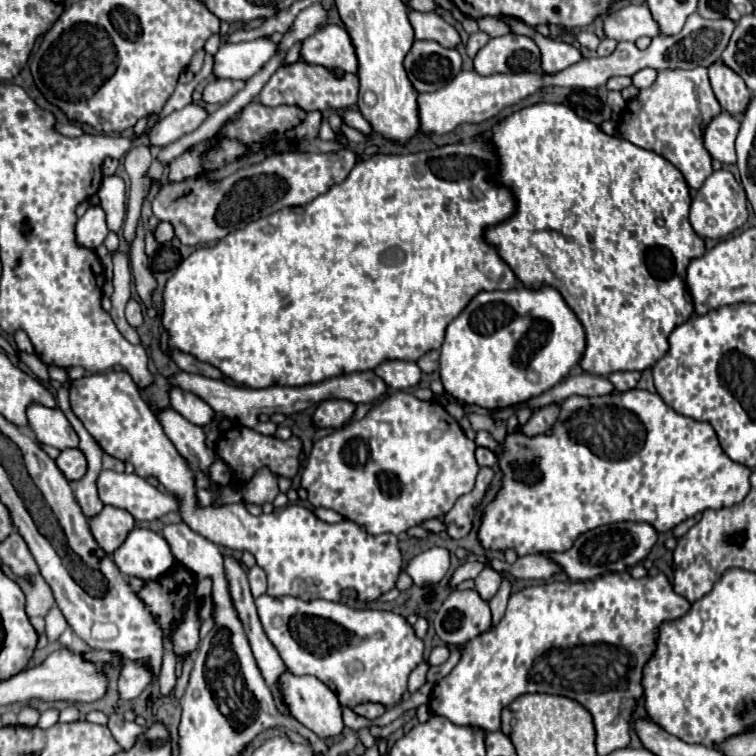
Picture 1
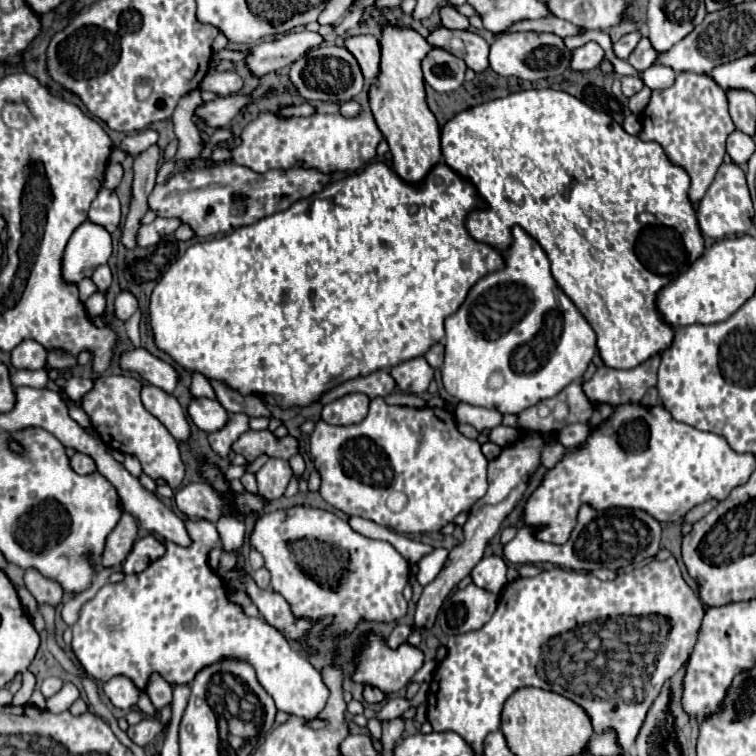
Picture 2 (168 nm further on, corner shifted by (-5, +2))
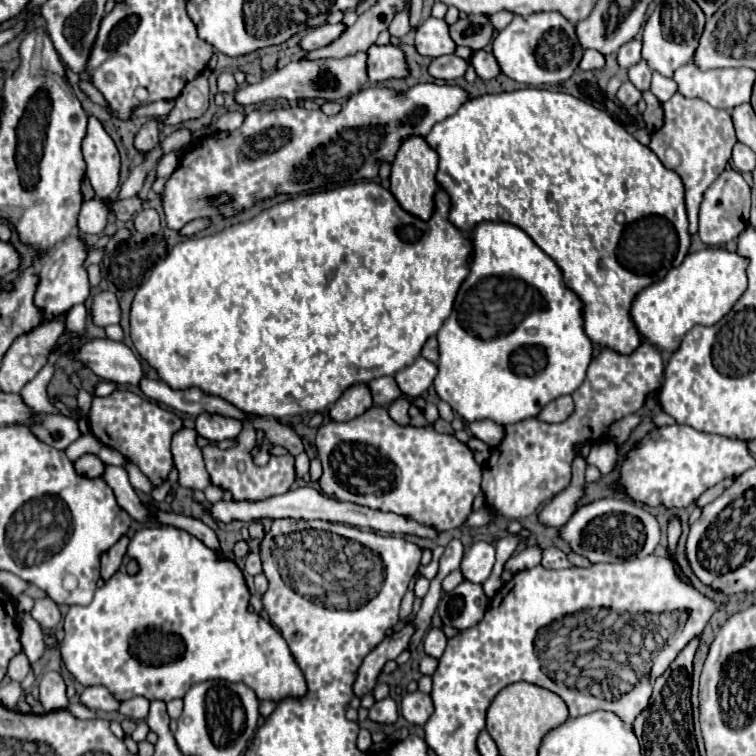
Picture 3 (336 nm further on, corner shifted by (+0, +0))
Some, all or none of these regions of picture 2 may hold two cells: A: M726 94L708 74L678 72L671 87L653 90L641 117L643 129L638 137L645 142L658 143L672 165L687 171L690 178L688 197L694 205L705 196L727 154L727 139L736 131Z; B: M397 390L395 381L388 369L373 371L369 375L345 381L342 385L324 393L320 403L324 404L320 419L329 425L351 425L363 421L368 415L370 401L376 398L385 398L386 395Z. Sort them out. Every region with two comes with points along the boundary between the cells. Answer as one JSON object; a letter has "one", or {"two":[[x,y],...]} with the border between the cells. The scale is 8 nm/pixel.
{"A":"one","B":{"two":[[371,399],[364,392],[350,392],[324,404]]}}

